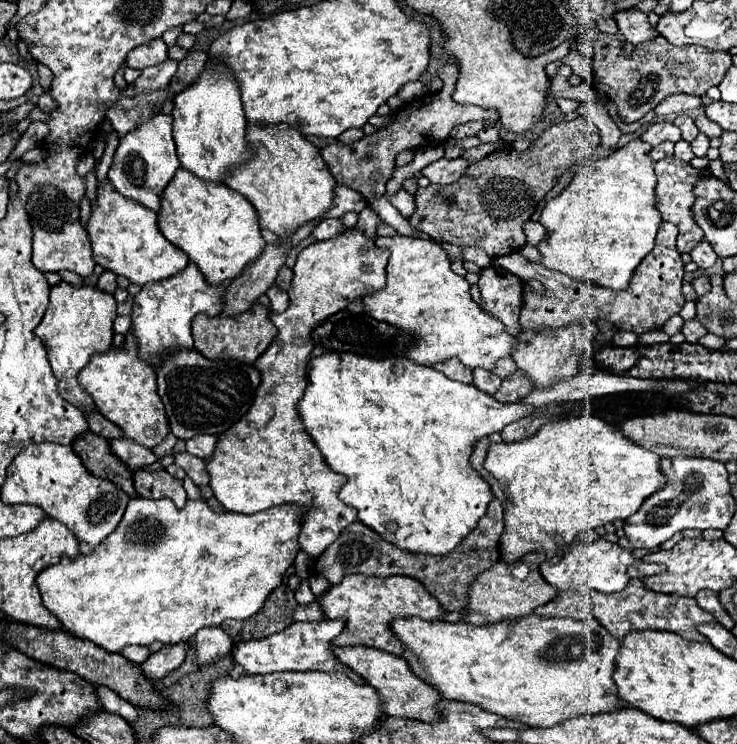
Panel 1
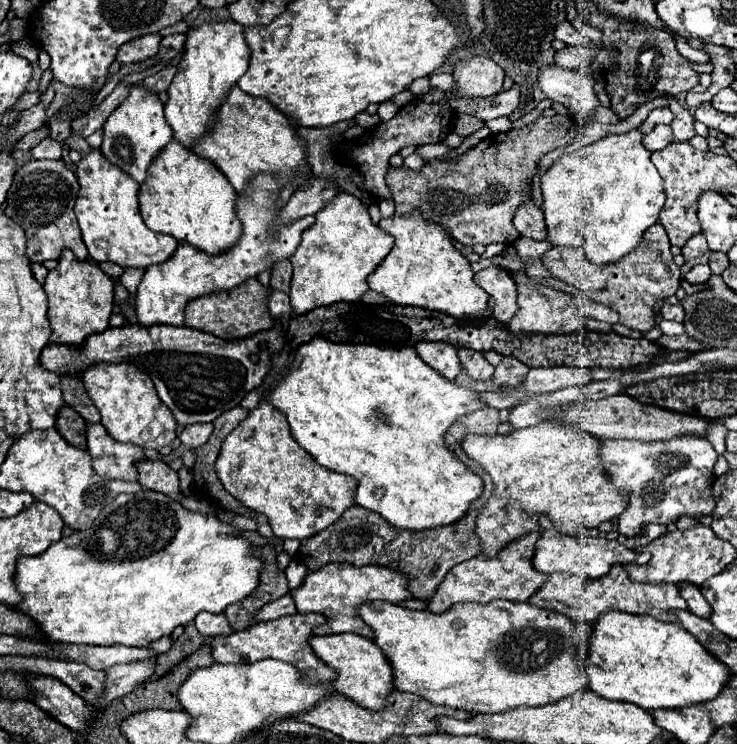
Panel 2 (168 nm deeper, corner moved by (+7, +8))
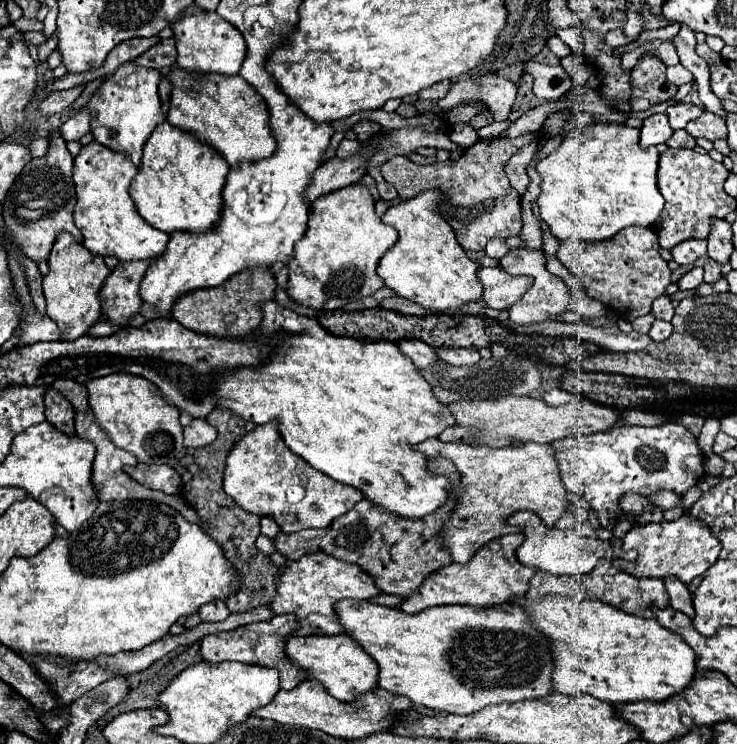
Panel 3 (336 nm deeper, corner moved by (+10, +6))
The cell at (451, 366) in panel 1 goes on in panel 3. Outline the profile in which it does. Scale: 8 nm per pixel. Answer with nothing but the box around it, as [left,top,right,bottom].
[397,338,437,368]

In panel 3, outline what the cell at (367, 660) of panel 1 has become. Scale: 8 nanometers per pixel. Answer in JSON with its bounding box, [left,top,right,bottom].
[287,634,379,702]

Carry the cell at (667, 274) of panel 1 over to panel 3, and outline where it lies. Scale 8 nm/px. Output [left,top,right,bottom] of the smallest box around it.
[557,226,671,322]

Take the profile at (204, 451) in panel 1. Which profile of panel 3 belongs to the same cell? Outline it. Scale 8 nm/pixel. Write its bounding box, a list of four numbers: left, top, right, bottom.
[185,418,217,448]

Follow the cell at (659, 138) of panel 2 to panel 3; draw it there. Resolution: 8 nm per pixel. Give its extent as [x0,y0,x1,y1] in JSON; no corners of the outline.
[641,114,673,148]

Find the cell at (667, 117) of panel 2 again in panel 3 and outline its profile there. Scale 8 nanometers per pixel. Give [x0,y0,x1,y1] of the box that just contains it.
[667,102,703,130]

